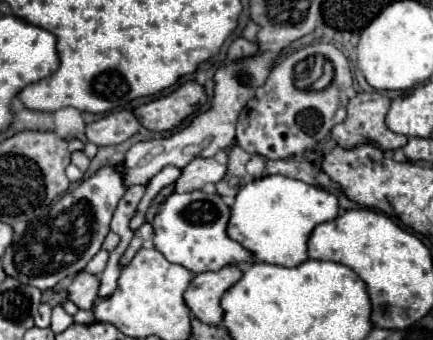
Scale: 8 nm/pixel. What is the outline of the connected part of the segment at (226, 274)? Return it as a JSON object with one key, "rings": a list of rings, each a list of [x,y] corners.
{"rings":[[[228,264],[218,272],[196,274],[184,292],[190,312],[204,324],[218,324],[224,314],[220,308],[220,298],[240,276],[242,272],[234,264]]]}

